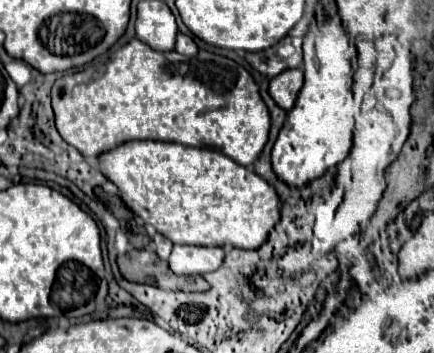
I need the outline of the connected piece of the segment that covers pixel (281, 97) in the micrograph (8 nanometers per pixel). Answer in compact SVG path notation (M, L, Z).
M289 69L289 71L283 71L281 75L271 79L269 95L275 99L275 103L279 107L289 111L297 99L297 93L301 91L301 87L303 87L303 71Z

